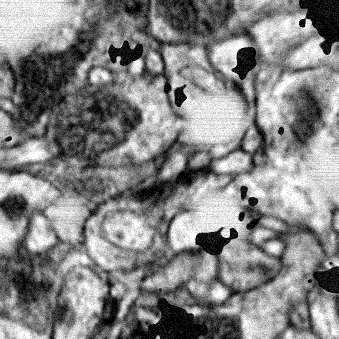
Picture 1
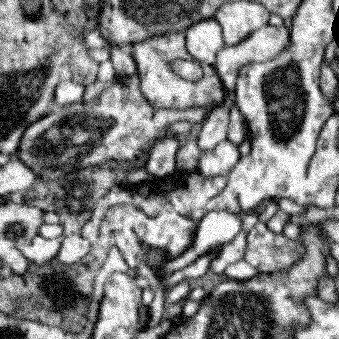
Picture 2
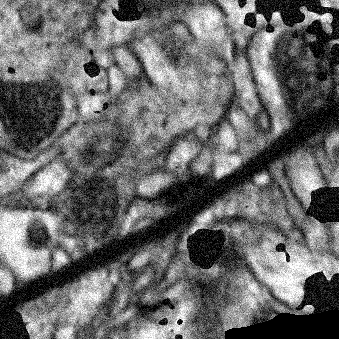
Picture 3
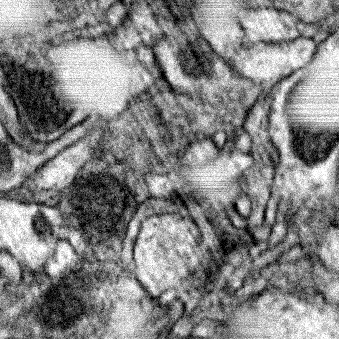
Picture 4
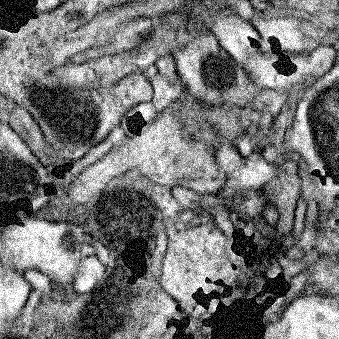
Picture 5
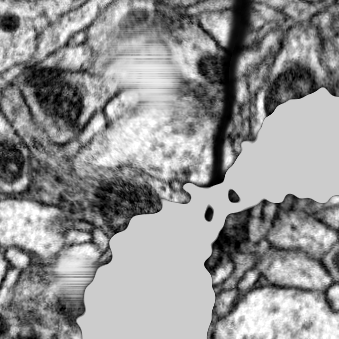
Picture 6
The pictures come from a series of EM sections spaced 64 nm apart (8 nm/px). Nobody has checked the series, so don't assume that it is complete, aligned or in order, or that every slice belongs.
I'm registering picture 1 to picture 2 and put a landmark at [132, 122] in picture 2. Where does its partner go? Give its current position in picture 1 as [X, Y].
[155, 120]

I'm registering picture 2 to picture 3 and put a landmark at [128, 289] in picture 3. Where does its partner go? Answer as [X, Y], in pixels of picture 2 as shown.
[161, 305]

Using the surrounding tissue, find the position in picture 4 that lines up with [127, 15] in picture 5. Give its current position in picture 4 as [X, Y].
[108, 0]

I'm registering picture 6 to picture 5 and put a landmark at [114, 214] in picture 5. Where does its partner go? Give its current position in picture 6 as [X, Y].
[124, 207]

